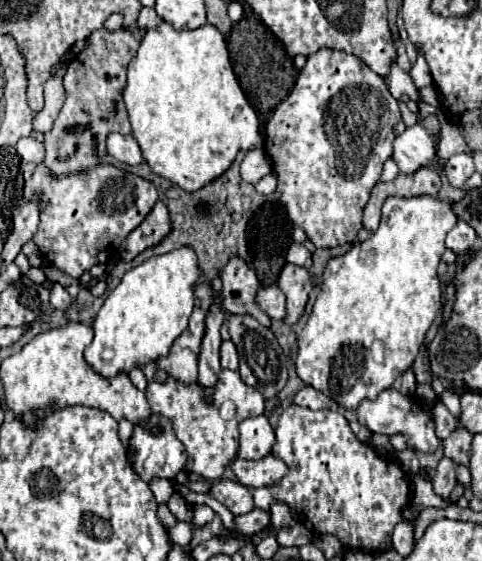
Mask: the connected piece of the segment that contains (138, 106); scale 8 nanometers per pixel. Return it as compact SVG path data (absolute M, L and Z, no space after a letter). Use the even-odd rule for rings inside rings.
M161 22L155 30L147 30L139 44L137 56L129 62L123 100L129 112L131 134L137 140L143 160L149 164L151 172L167 178L187 192L203 188L221 176L233 164L239 150L263 146L259 118L249 106L233 74L225 38L211 24L197 30L177 32L167 22Z

